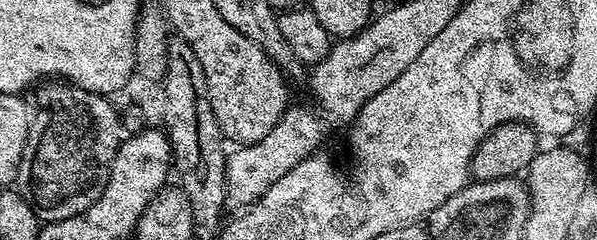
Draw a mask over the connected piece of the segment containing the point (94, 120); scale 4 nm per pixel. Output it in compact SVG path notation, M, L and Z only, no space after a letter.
M46 83L42 89L42 93L38 93L32 100L33 113L30 119L30 130L28 131L28 139L24 147L24 155L22 162L18 168L18 179L16 188L18 194L21 195L27 203L32 207L32 211L37 215L39 222L49 223L51 221L59 221L60 219L72 219L72 215L80 215L84 211L88 211L88 207L92 207L92 203L96 203L96 199L100 199L100 195L104 191L104 187L110 178L110 168L112 167L112 159L116 155L120 144L120 124L119 110L110 106L105 96L100 93L89 93L86 89L80 89L77 85L69 83Z

